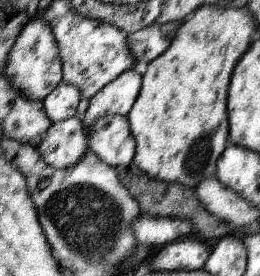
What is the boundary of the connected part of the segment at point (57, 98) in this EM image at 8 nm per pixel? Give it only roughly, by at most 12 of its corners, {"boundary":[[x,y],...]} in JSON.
{"boundary":[[60,82],[44,98],[51,122],[74,117],[76,86]]}

